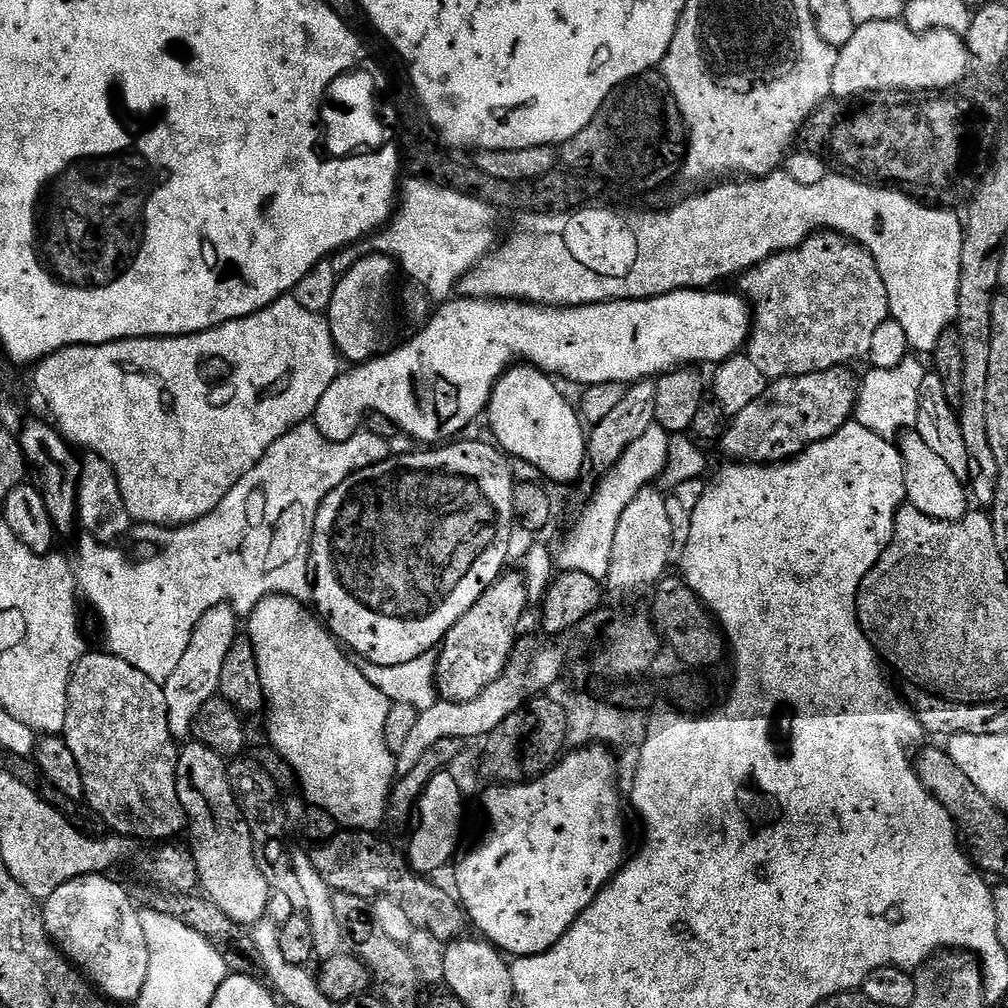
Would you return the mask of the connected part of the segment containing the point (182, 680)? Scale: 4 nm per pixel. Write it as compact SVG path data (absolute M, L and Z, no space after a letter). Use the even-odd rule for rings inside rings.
M220 604L216 608L211 608L196 627L178 670L174 670L174 674L170 674L167 680L163 681L164 693L168 699L170 728L177 741L187 741L189 739L187 736L191 732L193 735L200 712L203 711L206 702L217 699L220 684L224 681L226 662L233 648L238 644L236 618L238 618L237 610L228 604Z

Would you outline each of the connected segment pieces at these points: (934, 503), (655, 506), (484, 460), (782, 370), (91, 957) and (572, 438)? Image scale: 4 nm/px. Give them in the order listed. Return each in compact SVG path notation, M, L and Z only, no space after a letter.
M908 430L899 437L898 447L907 472L907 501L930 517L939 520L960 520L966 516L972 504L969 487L957 475L957 469L941 454L932 450L919 431Z
M649 486L639 492L630 506L624 510L618 524L606 580L620 592L638 592L648 587L651 589L667 573L666 568L674 550L674 522L664 496L666 494L656 488Z
M463 440L449 443L447 446L436 446L431 450L424 450L428 452L408 452L405 456L396 454L360 472L353 472L346 478L346 482L339 484L328 495L324 500L324 505L320 507L320 514L316 519L315 547L324 548L325 554L332 556L332 568L326 569L321 576L319 573L315 577L314 597L316 596L317 602L320 603L319 611L326 617L331 631L349 649L354 648L360 655L365 656L363 659L369 663L397 666L433 651L443 641L445 634L476 605L478 598L482 598L485 590L495 580L499 580L505 571L504 563L507 562L508 555L512 552L512 527L517 527L518 524L517 485L512 484L512 468L508 465L510 460L495 443L483 444L480 440Z
M814 232L797 248L775 252L770 258L748 269L739 280L739 291L751 297L754 304L756 299L757 304L746 355L757 364L762 374L768 376L769 381L780 380L783 376L801 376L814 374L818 370L852 366L855 360L863 361L874 343L878 326L890 319L888 287L878 262L864 245L841 232Z
M79 876L58 886L48 896L44 920L64 955L87 973L103 995L117 1002L136 1000L143 992L145 995L154 972L153 941L140 913L141 905L136 905L131 894L110 877Z
M513 366L500 377L486 409L492 419L495 443L509 457L517 456L545 472L549 481L565 486L580 476L588 459L588 436L585 421L577 405L564 397L564 392L549 373L533 366Z

